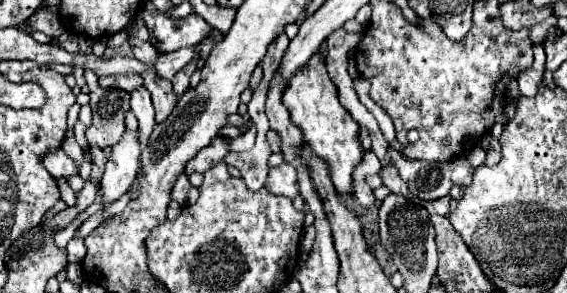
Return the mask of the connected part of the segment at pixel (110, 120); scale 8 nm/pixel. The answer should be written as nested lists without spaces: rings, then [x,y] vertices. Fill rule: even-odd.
[[[84,71],[90,87],[90,107],[94,113],[92,125],[86,129],[90,147],[112,147],[124,133],[124,115],[130,109],[130,95],[120,89],[102,89],[94,71]]]

